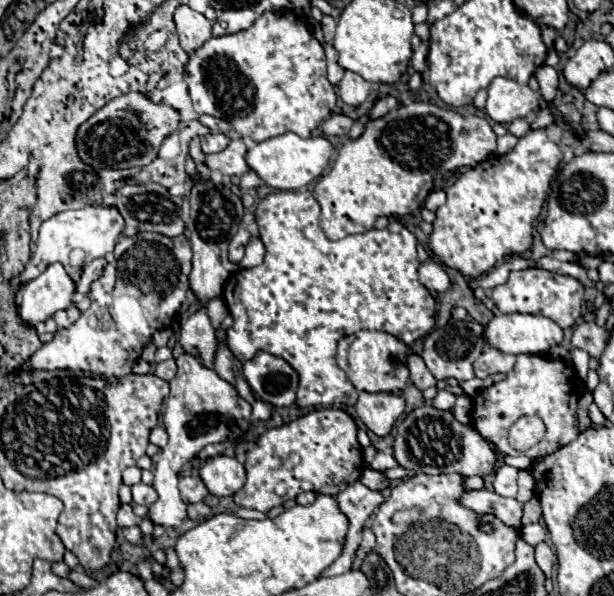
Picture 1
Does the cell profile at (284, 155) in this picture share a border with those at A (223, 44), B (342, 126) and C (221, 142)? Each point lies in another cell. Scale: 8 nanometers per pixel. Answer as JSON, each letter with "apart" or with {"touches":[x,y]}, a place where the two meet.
{"A":{"touches":[284,133]},"B":{"touches":[324,135]},"C":"apart"}

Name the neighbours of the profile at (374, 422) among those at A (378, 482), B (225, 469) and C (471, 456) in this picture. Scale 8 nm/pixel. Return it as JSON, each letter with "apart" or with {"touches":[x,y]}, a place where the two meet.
{"A":"apart","B":"apart","C":{"touches":[396,421]}}

